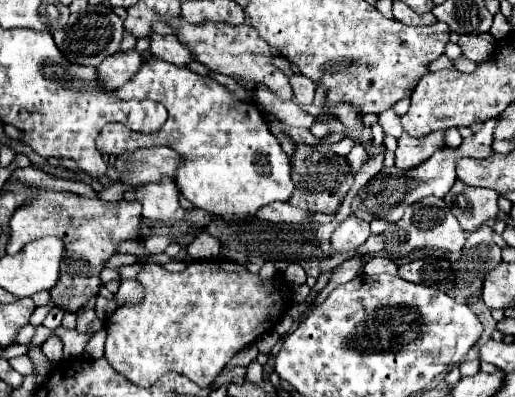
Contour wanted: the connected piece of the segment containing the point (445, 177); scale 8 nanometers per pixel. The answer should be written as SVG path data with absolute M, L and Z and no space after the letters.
M489 119L483 123L481 131L477 131L473 137L463 139L463 143L459 147L443 147L441 151L437 151L433 157L429 157L425 163L409 169L409 171L401 171L399 167L383 167L365 187L359 189L359 193L355 195L351 207L353 207L353 215L357 215L359 219L371 223L373 219L385 219L385 221L399 221L401 219L401 209L405 209L411 203L417 203L425 197L445 197L445 193L449 193L449 189L455 183L455 165L457 159L463 157L473 157L473 159L487 159L493 155L491 151L491 143L493 143L493 127L497 127L497 119Z

